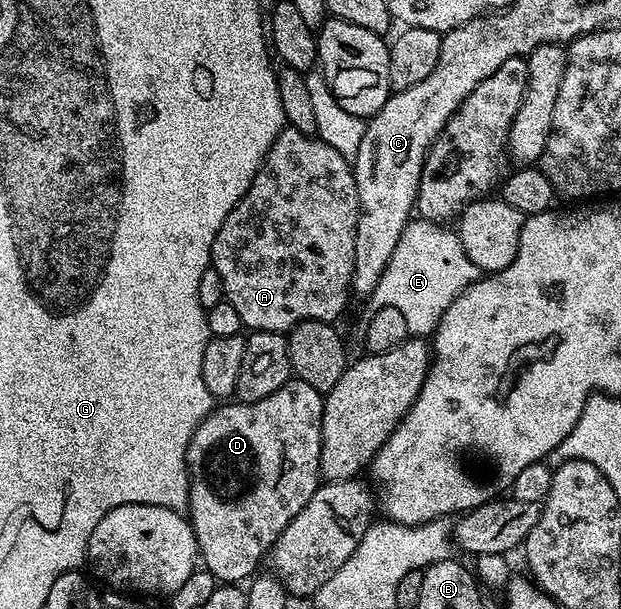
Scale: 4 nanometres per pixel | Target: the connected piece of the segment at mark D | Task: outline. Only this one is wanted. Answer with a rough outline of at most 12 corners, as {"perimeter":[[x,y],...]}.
{"perimeter":[[323,392],[215,406],[186,450],[200,563],[249,580],[320,485]]}

